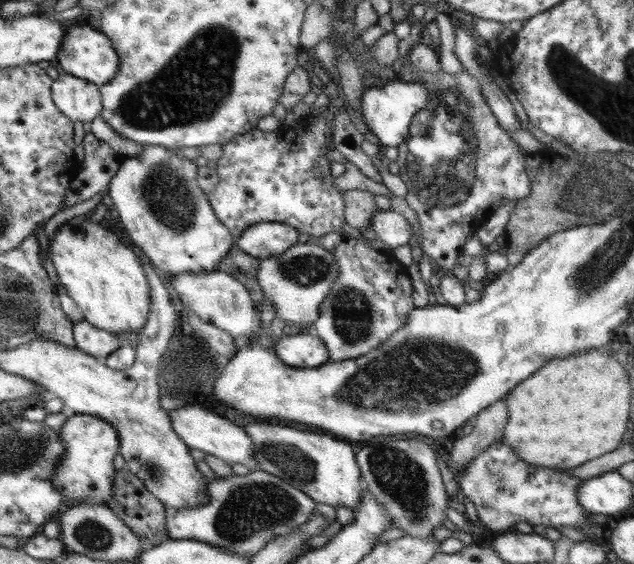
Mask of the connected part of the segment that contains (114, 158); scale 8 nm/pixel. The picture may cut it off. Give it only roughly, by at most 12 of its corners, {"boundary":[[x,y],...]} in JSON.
{"boundary":[[92,133],[84,136],[84,166],[67,188],[63,209],[106,193],[121,164]]}

